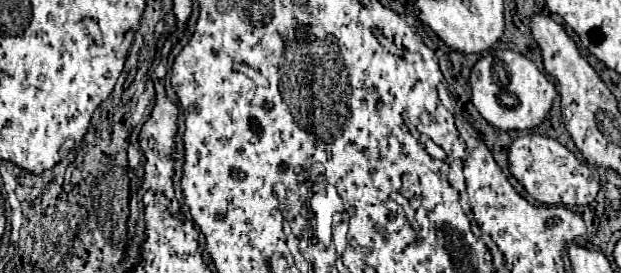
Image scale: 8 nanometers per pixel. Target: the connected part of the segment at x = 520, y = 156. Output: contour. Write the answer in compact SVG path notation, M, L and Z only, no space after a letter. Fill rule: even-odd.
M523 134L517 136L509 146L509 170L523 184L529 196L537 202L555 206L555 204L591 204L599 192L599 172L595 166L589 166L575 158L571 150L559 144L553 138L541 134Z

